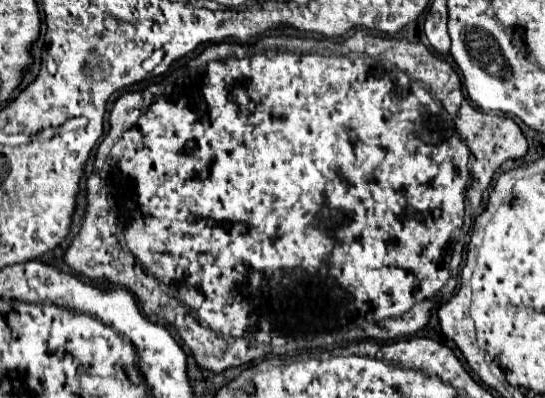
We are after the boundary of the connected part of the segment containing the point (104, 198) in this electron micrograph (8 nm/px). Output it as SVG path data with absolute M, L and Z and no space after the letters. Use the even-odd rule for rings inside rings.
M367 31L357 32L355 36L343 41L345 54L324 56L322 39L281 36L283 43L287 43L287 48L293 49L265 50L265 52L255 54L257 50L245 48L247 54L251 52L253 54L251 56L243 54L233 60L209 60L209 52L227 52L227 44L215 44L217 48L209 46L197 58L189 60L185 66L169 72L169 76L161 80L163 94L145 110L145 114L137 120L137 124L133 124L133 128L123 132L119 142L111 148L111 158L107 160L109 168L103 168L103 160L95 164L91 176L87 178L87 208L81 220L79 234L71 240L69 248L65 250L65 262L73 270L77 270L79 274L91 280L105 280L111 284L125 286L133 290L139 296L139 300L143 296L143 290L157 290L157 284L159 288L167 288L167 290L171 288L171 294L177 296L177 304L175 304L175 298L169 302L167 324L171 324L177 330L185 346L191 350L197 366L211 370L211 372L223 372L227 368L241 366L241 364L265 358L269 354L283 356L283 354L291 354L297 350L331 346L331 344L365 340L365 338L395 340L399 336L411 336L423 330L429 324L431 310L435 308L433 296L449 280L449 268L447 268L449 264L445 260L447 260L451 242L461 234L465 198L467 198L471 212L473 214L479 212L481 196L489 188L495 170L505 160L523 158L527 154L527 140L521 128L517 126L517 122L503 114L485 114L483 110L473 106L463 96L461 80L455 68L443 56L431 52L423 42L411 42L407 38L373 36ZM365 54L383 58L391 64L375 60ZM411 76L413 80L423 82L429 88L429 92L427 88L423 88L423 84L413 82ZM187 296L197 296L197 304L189 302Z

